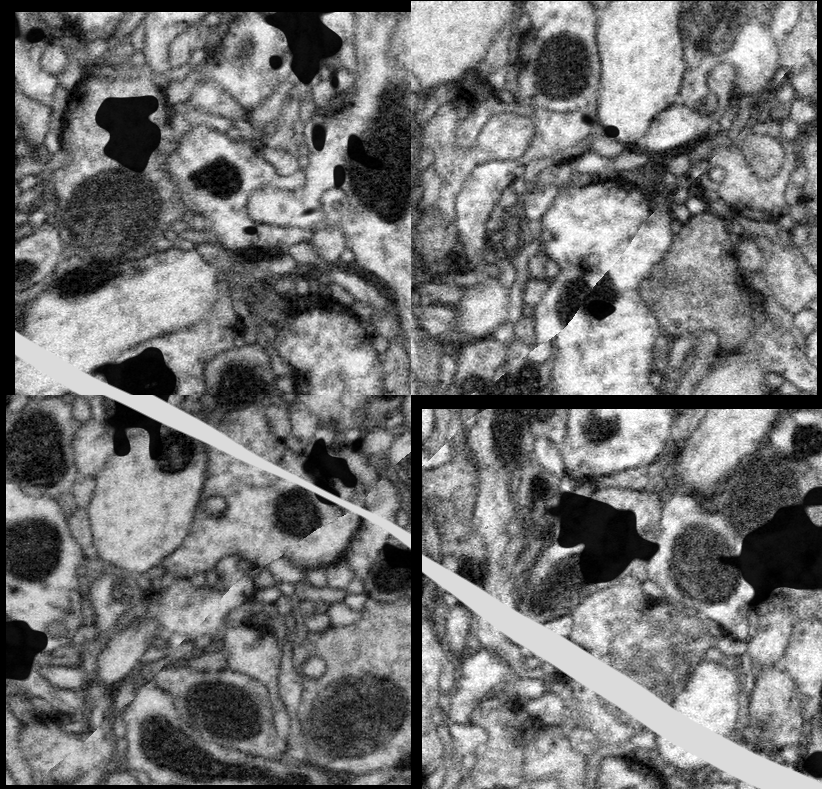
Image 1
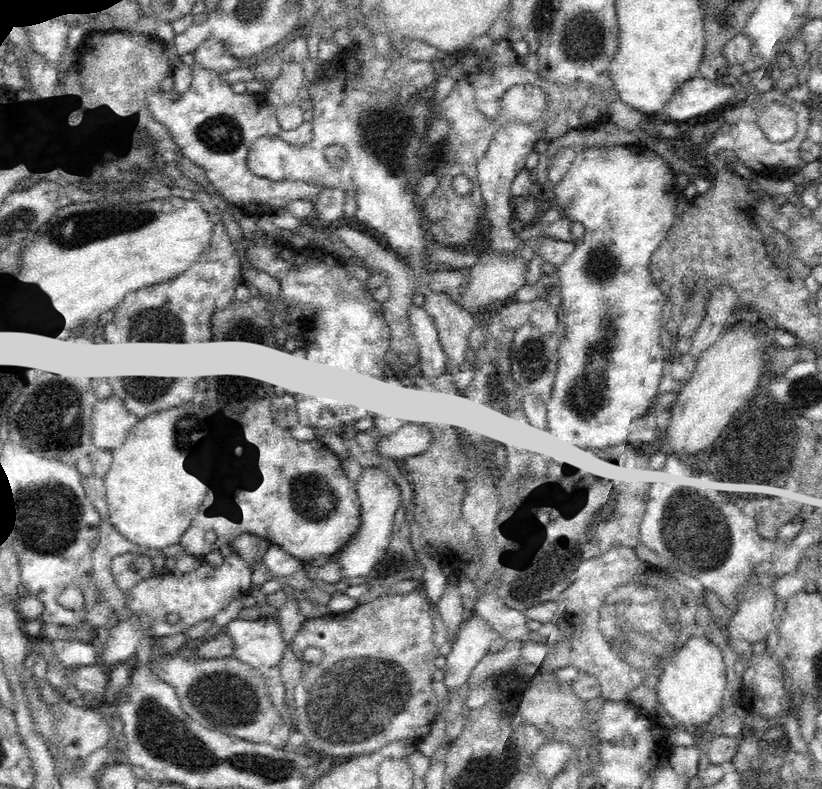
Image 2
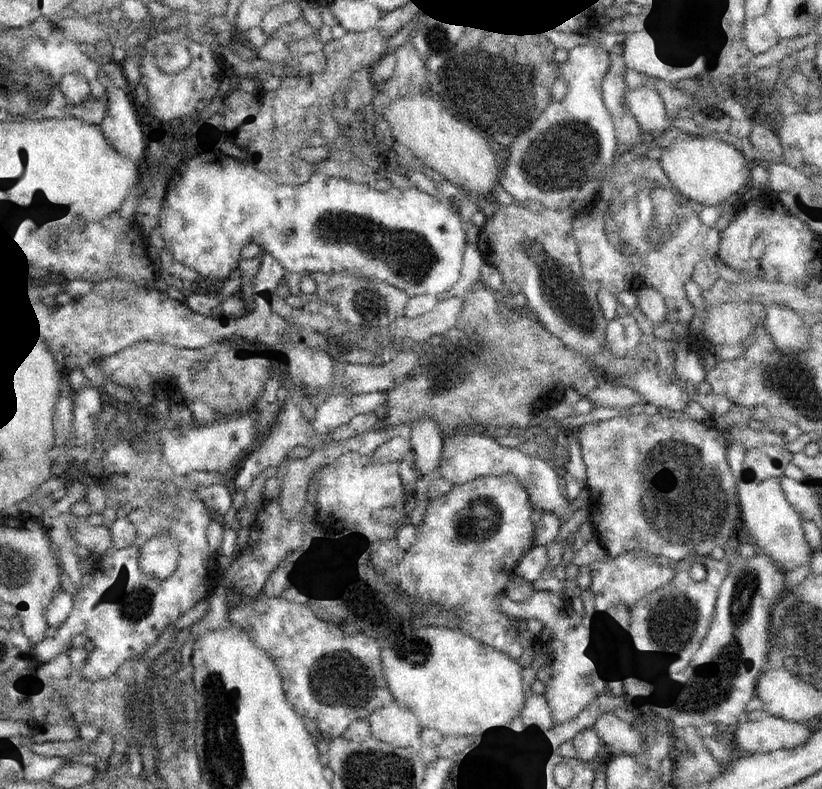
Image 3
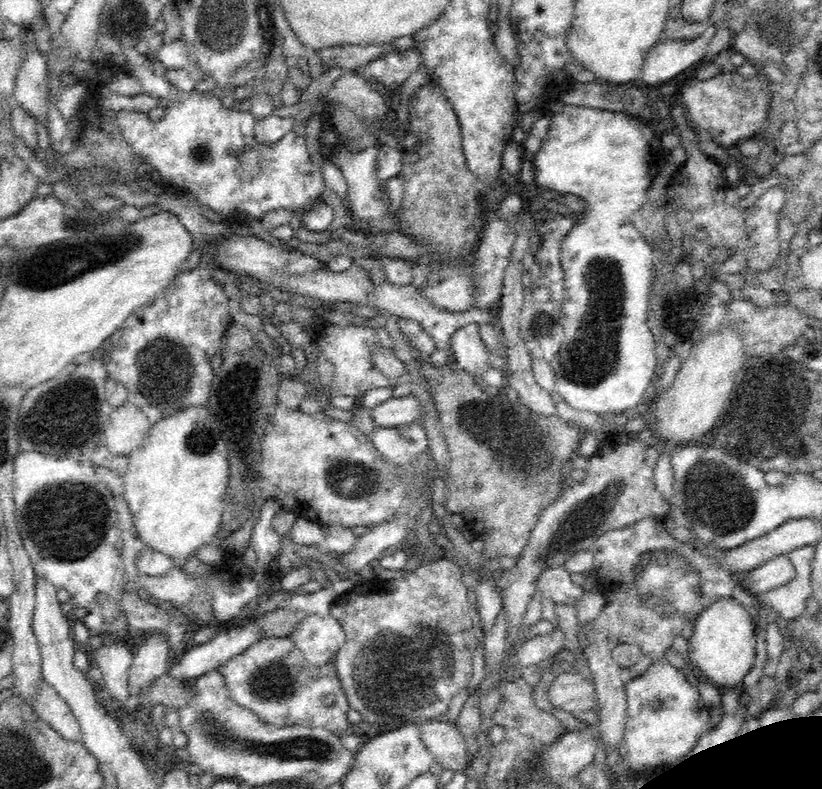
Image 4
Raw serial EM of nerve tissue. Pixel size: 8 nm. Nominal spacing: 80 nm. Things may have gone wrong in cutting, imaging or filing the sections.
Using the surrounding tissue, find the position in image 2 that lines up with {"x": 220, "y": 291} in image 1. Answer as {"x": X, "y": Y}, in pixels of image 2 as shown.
{"x": 221, "y": 242}

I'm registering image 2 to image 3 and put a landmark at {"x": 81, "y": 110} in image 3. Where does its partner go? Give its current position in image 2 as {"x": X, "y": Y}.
{"x": 711, "y": 58}

